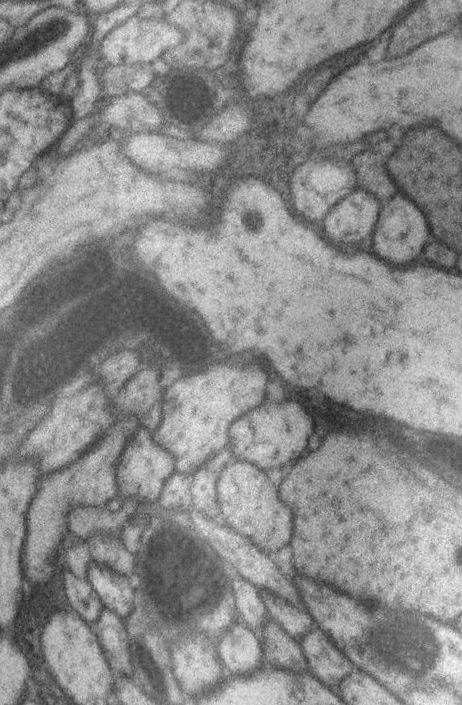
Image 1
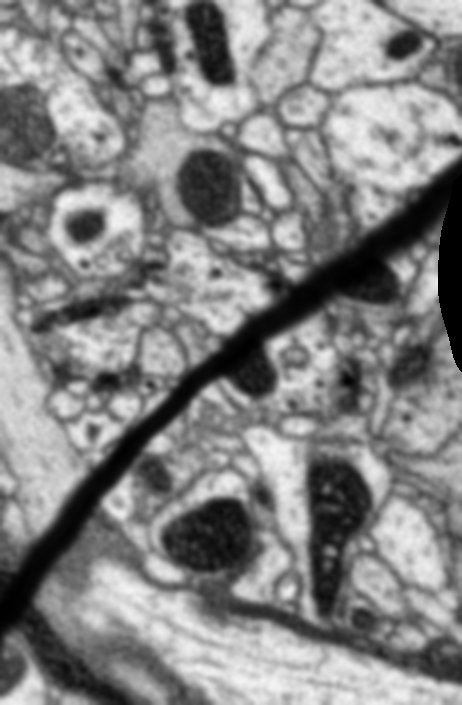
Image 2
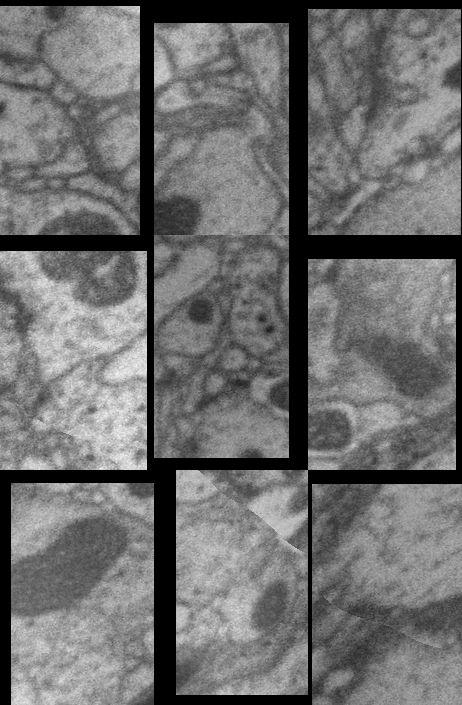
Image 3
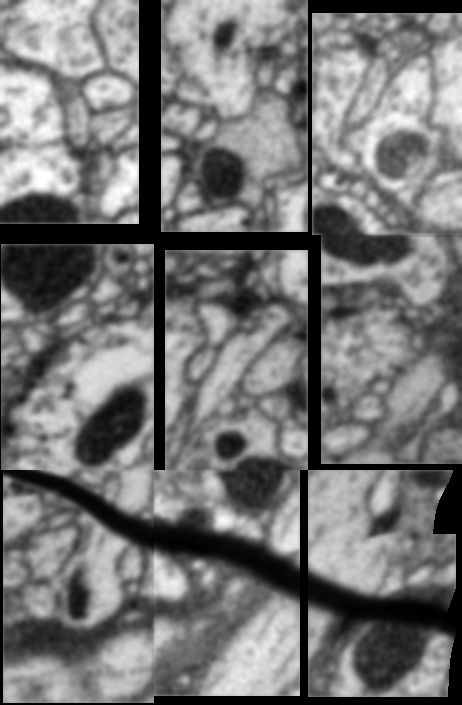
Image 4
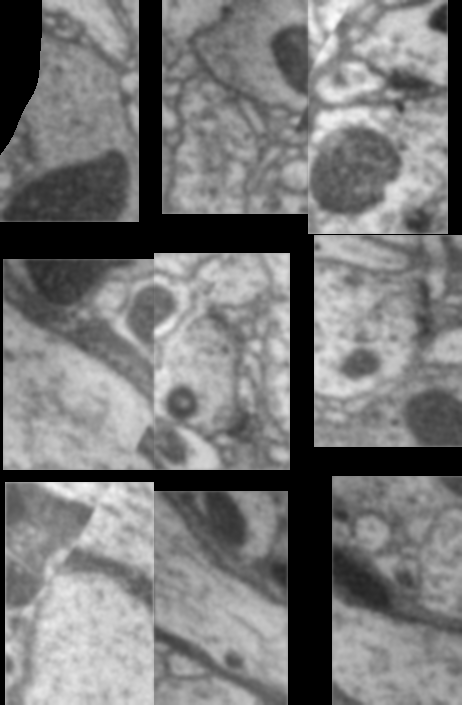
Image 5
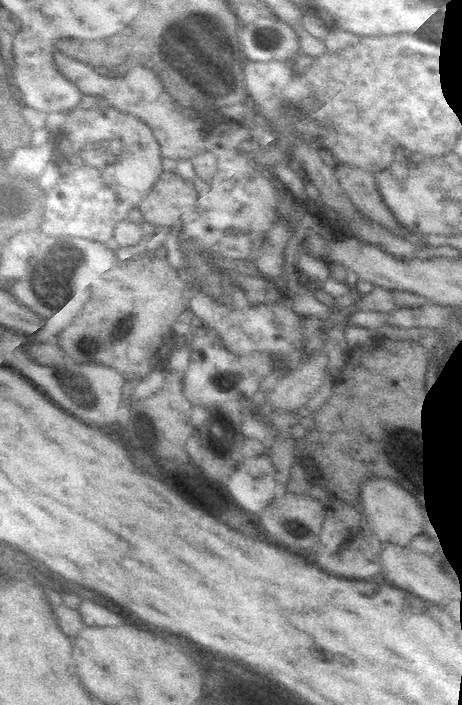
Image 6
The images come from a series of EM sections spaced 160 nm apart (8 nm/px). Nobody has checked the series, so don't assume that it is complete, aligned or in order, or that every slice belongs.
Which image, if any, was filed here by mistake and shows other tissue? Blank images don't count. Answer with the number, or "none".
1

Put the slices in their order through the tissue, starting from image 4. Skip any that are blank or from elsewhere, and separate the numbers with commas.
4, 2, 6, 5, 3

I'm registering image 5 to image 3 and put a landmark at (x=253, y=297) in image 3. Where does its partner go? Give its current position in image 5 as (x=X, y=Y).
(x=228, y=176)

